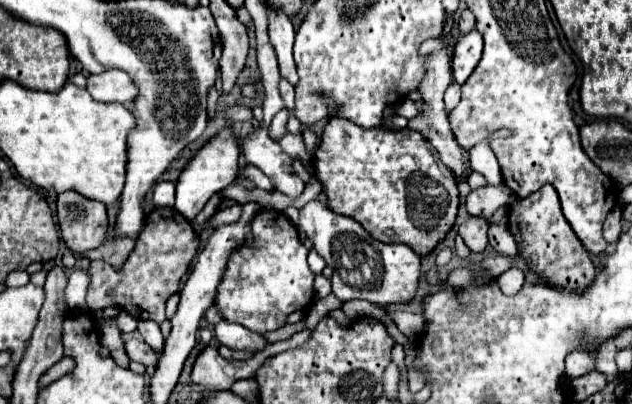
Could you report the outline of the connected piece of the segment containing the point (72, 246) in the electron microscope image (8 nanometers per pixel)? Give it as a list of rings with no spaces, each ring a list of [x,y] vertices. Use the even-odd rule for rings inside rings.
[[[66,191],[62,195],[58,195],[58,225],[60,225],[60,233],[64,243],[68,245],[68,249],[72,253],[86,253],[90,249],[96,249],[104,243],[106,239],[106,231],[108,231],[108,217],[106,217],[106,207],[98,201],[88,201],[86,197],[74,193],[74,191]]]

